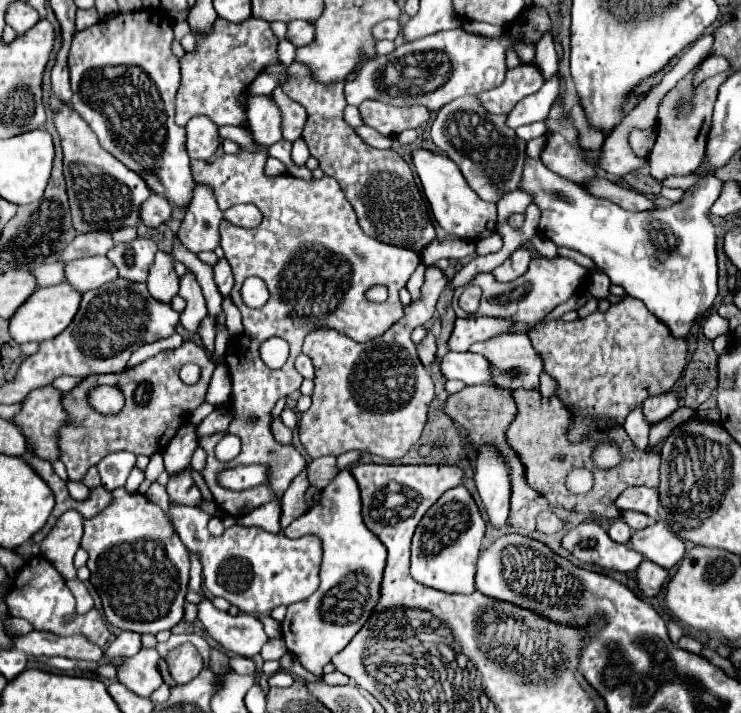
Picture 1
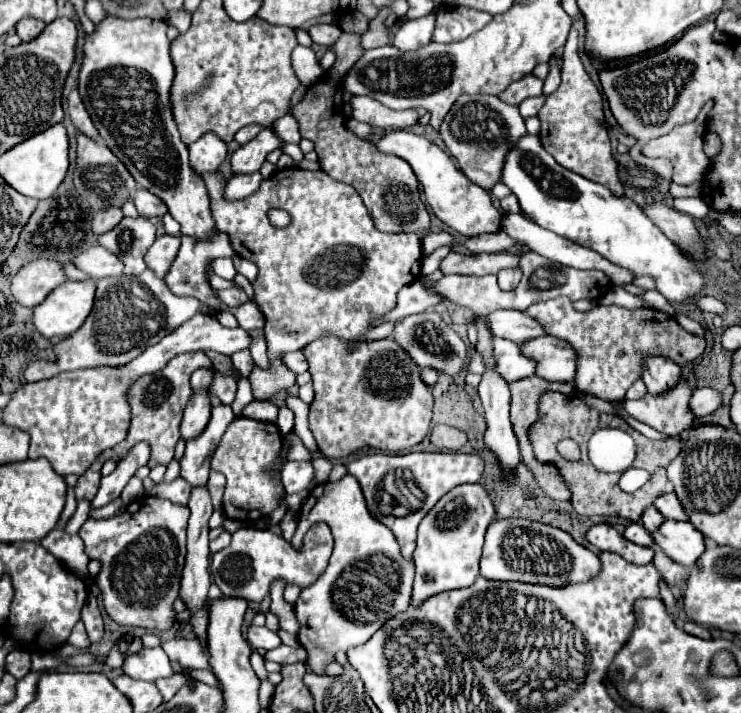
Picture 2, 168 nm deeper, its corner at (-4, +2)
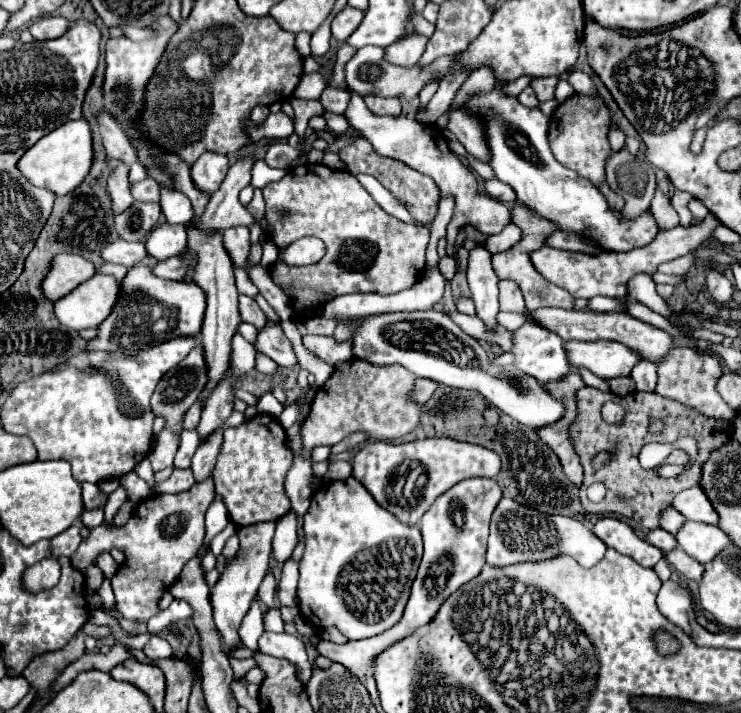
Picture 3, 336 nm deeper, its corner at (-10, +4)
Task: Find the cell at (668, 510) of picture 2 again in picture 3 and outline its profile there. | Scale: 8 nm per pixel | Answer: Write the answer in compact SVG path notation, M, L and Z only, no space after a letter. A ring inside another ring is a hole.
M695 484L693 488L683 490L675 500L673 508L677 508L687 520L705 522L705 524L717 524L719 514L715 512L713 504L707 500L707 494L703 492L701 484Z

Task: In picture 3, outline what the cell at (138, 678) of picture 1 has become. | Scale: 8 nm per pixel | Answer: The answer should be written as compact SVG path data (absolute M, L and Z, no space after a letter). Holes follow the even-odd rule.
M151 636L151 640L143 646L143 652L149 656L149 658L167 658L173 654L169 642L161 636Z

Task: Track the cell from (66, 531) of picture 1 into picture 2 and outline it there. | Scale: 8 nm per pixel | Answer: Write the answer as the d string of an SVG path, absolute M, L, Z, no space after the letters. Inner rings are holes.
M83 498L83 504L85 504L85 508L79 506L77 512L71 516L71 520L67 522L67 526L65 526L65 532L67 532L67 534L77 534L79 528L83 526L83 522L89 518L89 508L87 508L87 506L91 506L91 504L89 504L89 500L85 500L85 498Z

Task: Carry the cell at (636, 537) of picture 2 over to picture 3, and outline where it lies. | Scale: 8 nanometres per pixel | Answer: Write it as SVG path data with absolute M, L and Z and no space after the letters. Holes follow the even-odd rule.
M661 528L651 530L651 532L647 534L647 542L651 542L653 546L657 546L657 548L659 548L659 550L663 550L663 552L669 552L671 548L675 548L675 546L677 546L675 536L673 536L673 534L669 534L667 530L661 530Z

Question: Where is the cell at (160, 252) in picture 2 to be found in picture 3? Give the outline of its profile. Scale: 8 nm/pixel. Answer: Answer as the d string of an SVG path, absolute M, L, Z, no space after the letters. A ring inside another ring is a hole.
M163 222L155 226L145 242L147 252L157 260L165 260L177 256L187 246L187 232L185 224L169 224Z

